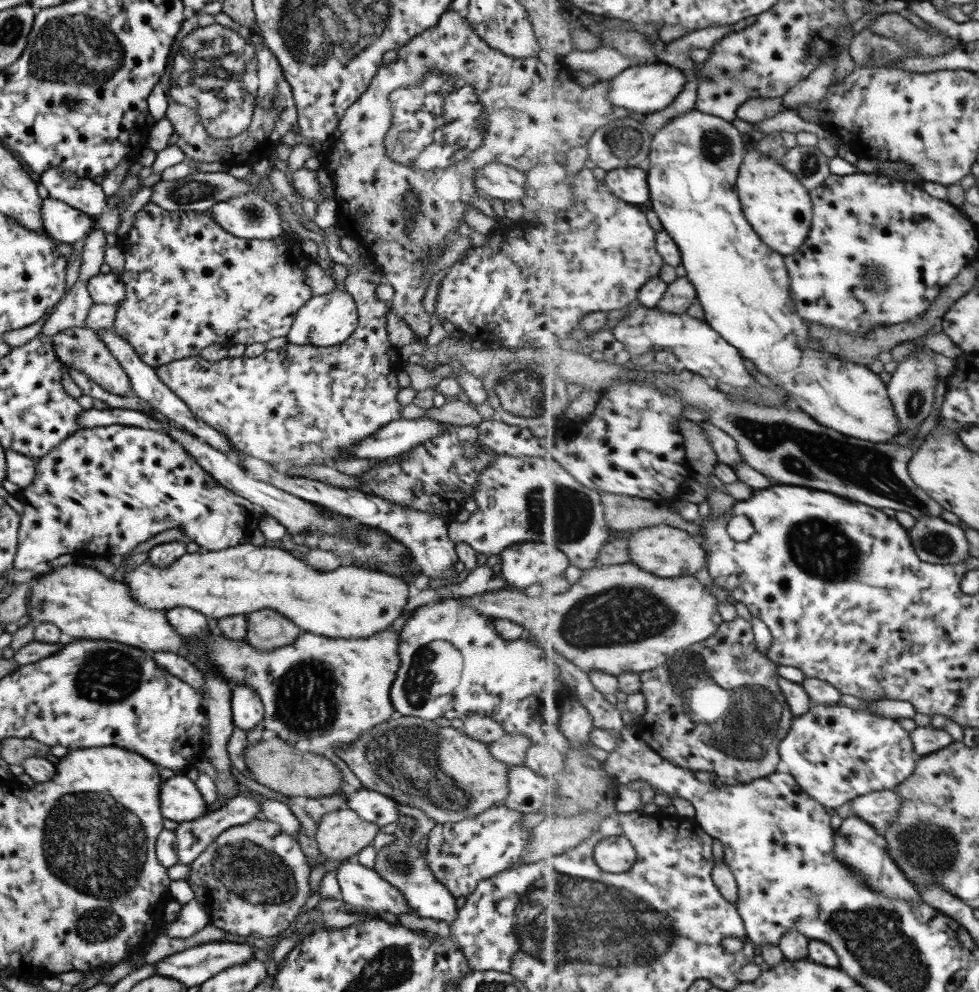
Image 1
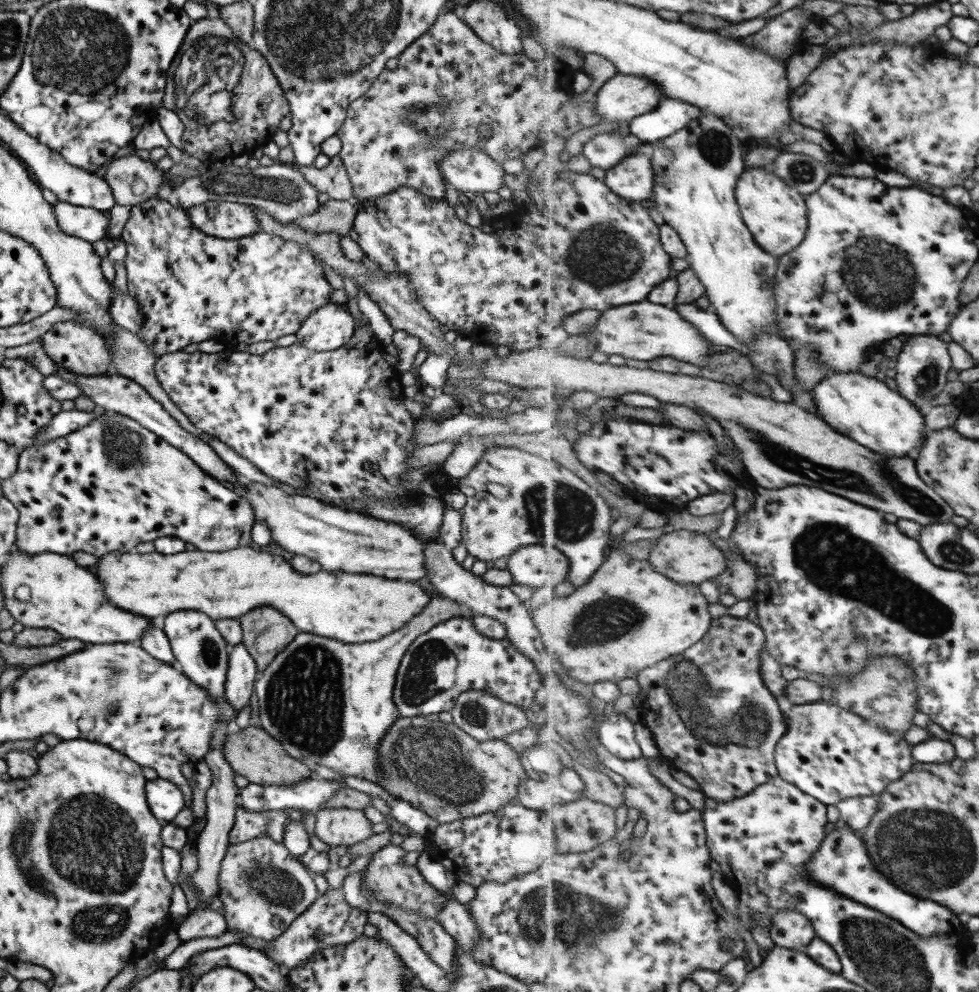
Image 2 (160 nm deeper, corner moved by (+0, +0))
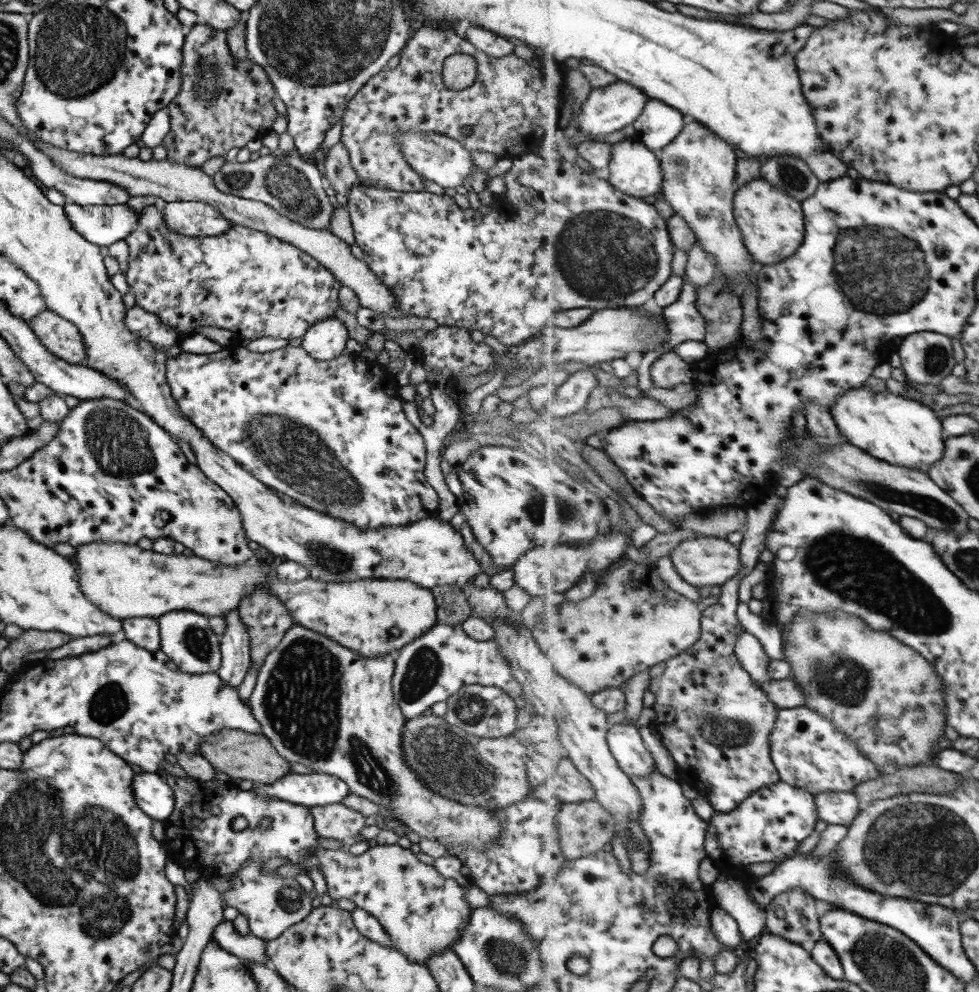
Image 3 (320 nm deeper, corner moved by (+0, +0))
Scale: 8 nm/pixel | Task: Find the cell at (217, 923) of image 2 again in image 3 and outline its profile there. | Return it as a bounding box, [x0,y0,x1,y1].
[211,921,268,964]

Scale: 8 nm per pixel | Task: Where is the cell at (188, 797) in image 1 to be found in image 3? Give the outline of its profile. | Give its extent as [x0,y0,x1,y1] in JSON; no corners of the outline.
[131,771,173,821]

